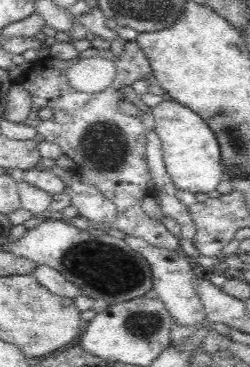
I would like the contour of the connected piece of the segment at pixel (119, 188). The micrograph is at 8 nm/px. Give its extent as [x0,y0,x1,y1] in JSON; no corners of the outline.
[16,41,180,252]

